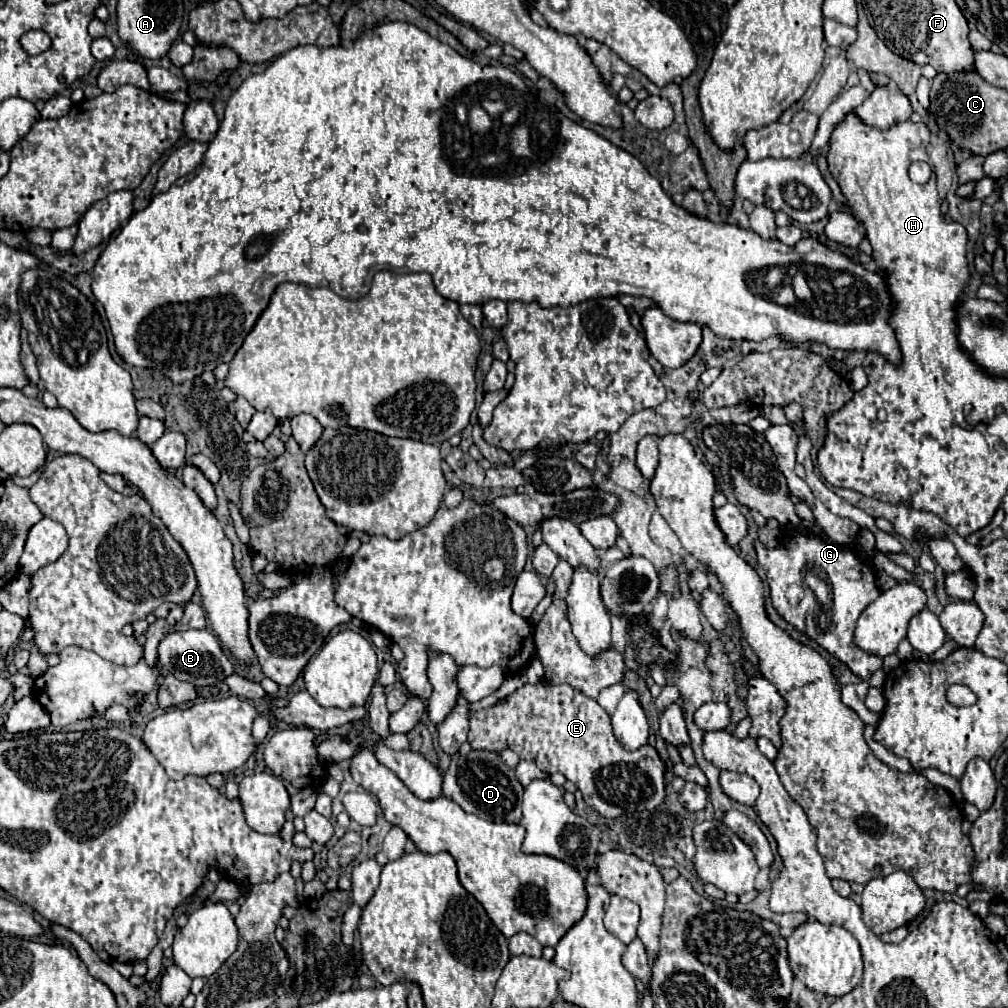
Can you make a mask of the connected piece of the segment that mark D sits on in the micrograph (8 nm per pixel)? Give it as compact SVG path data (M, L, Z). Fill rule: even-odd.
M471 750L467 756L453 754L451 766L443 776L443 796L457 802L465 812L477 814L479 818L491 822L513 822L521 820L523 804L523 786L515 776L515 770L509 768L499 752L491 750Z

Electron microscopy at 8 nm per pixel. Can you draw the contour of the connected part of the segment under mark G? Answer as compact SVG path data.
M771 426L765 432L765 438L771 444L777 462L787 478L789 492L799 496L799 500L803 500L815 516L813 522L801 520L799 526L789 528L779 546L773 550L767 548L761 540L755 540L757 562L765 568L773 608L781 618L793 624L795 630L807 634L823 650L847 664L855 676L859 676L861 680L869 680L871 658L869 654L861 654L861 650L853 646L853 628L859 614L881 594L881 590L875 584L873 566L865 566L865 560L853 546L861 528L849 518L831 514L811 494L807 482L795 474L799 438L793 428Z

